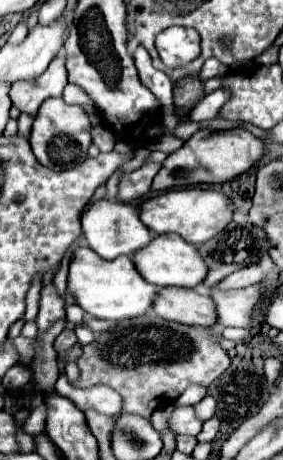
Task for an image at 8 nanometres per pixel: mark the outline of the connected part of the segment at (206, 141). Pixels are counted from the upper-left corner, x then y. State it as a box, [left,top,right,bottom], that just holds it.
[153,128,265,190]

